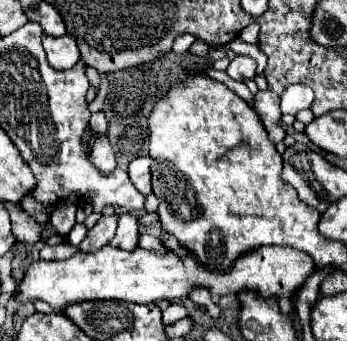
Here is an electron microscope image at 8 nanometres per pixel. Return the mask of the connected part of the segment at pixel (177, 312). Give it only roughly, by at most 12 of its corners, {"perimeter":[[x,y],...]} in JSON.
{"perimeter":[[173,304],[163,312],[163,322],[171,324],[189,314],[183,304]]}

